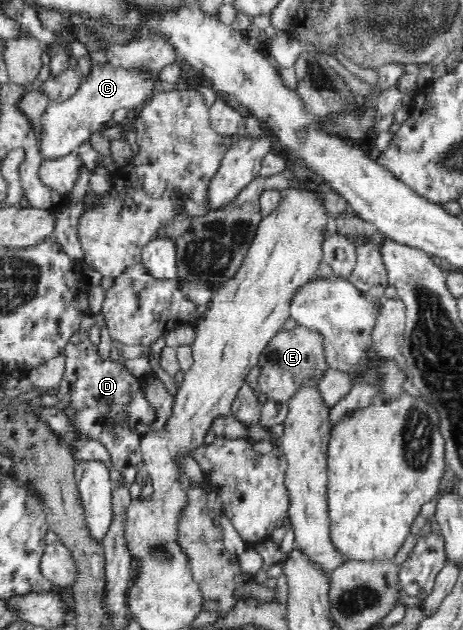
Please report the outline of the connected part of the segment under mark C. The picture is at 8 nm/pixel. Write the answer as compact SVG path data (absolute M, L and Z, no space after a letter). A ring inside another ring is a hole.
M91 59L91 71L86 77L82 77L82 85L80 89L74 93L70 99L66 101L54 101L48 104L44 113L39 119L39 155L43 161L54 161L54 159L62 159L72 152L76 152L82 143L86 143L90 139L92 133L101 130L107 124L112 124L113 112L120 108L134 109L139 104L148 101L148 97L154 95L157 76L148 75L147 73L139 73L139 71L130 71L120 67L111 67L107 62L100 64Z

